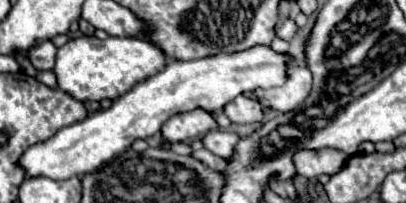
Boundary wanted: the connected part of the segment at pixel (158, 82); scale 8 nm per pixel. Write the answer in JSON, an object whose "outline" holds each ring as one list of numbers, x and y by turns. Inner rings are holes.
{"outline":[[254,45,246,51,218,53,194,61,172,61,164,71,134,85,108,109,100,109,80,123,60,129,48,141,32,145,22,155,20,165,26,169,26,177,44,175,50,179,70,179,74,175,92,173,122,151,130,149,136,139,146,139,158,133,172,115,194,111,196,107,216,115,242,93,284,85,288,67,290,55,278,53,268,45]]}

